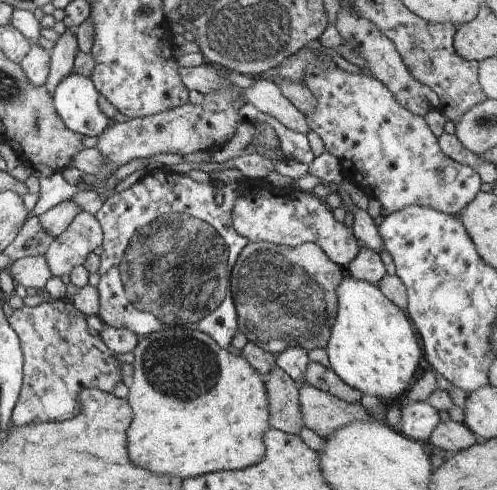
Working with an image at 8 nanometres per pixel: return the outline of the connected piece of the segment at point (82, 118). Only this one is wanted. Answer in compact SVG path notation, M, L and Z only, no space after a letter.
M72 73L52 93L53 103L65 124L83 136L99 136L112 122L100 110L100 94L91 78Z

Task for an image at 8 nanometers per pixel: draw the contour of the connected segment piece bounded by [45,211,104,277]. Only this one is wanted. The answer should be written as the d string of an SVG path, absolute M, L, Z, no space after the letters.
M80 212L68 228L54 239L53 246L45 254L53 277L69 275L74 268L86 262L90 252L100 246L100 242L104 242L101 224L90 220L92 215L89 212Z

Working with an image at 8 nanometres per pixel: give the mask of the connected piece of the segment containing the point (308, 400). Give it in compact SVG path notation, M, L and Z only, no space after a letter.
M306 383L299 386L299 394L298 402L304 425L324 439L346 424L374 422L374 418L360 402L346 402L330 392Z

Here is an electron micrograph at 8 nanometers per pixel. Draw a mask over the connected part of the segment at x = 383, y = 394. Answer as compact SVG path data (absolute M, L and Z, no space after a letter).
M347 274L340 282L338 290L338 312L336 320L331 327L330 338L326 344L326 352L330 361L330 368L352 388L359 390L363 395L370 394L380 400L403 400L406 392L411 387L410 382L416 374L416 370L422 358L422 350L416 340L416 334L412 330L412 324L406 314L393 302L390 302L378 285L356 280Z

